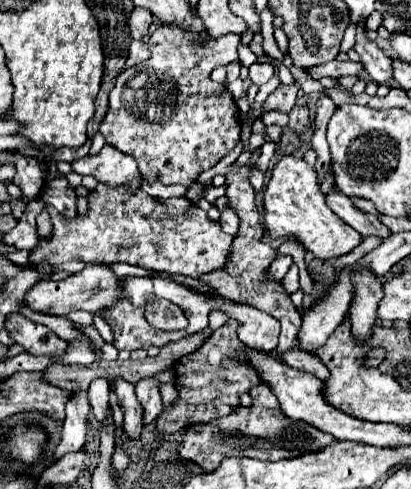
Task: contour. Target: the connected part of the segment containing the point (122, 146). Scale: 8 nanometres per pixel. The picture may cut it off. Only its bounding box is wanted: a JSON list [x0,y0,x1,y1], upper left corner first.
[100,23,242,185]

